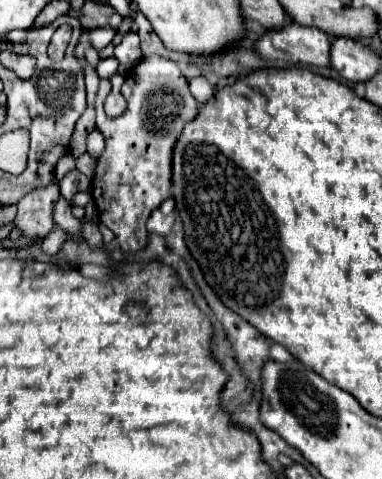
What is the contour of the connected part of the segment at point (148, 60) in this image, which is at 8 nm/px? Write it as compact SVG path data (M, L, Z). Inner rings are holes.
M145 56L135 70L131 70L125 78L125 84L121 88L121 94L127 100L127 110L121 118L111 122L103 112L103 100L111 90L109 80L101 80L97 100L95 100L95 112L97 112L97 128L105 136L105 150L97 158L97 170L93 176L93 200L99 208L101 222L115 234L117 244L121 250L139 250L147 244L147 230L145 222L149 214L159 208L159 204L169 196L171 190L171 150L175 146L175 138L179 138L183 126L195 118L199 110L199 102L189 92L187 78L179 70L179 66L163 56ZM151 94L161 94L157 100L149 100Z

